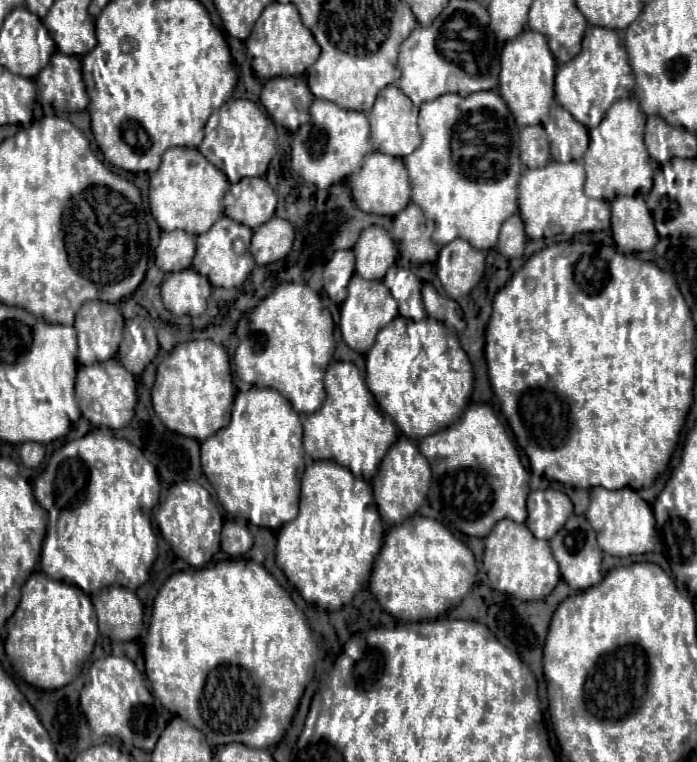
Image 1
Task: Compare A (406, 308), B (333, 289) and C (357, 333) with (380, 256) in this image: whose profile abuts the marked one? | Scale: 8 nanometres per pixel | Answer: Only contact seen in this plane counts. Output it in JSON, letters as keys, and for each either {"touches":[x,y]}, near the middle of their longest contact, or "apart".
{"A":{"touches":[387,269]},"B":{"touches":[354,257]},"C":{"touches":[367,279]}}

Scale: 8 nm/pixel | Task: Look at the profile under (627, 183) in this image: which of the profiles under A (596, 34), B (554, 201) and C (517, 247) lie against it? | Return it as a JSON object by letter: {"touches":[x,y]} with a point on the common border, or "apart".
{"A":{"touches":[606,112]},"B":{"touches":[584,186]},"C":"apart"}

